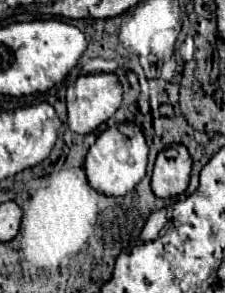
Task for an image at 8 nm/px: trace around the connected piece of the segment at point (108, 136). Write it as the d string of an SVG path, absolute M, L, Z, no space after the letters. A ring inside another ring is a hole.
M119 125L107 127L97 141L91 145L87 159L85 159L85 171L87 179L91 181L91 187L105 193L105 195L125 195L129 193L143 177L147 169L147 143L139 127L135 127L133 137L125 135Z

